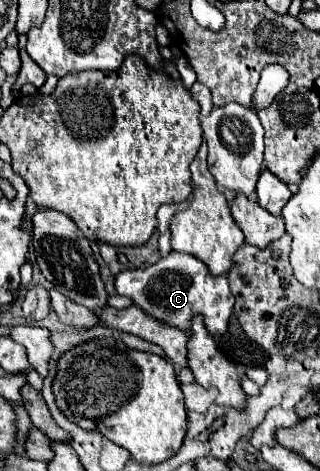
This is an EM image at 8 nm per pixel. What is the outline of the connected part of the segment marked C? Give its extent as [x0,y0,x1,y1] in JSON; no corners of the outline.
[115,251,233,335]

